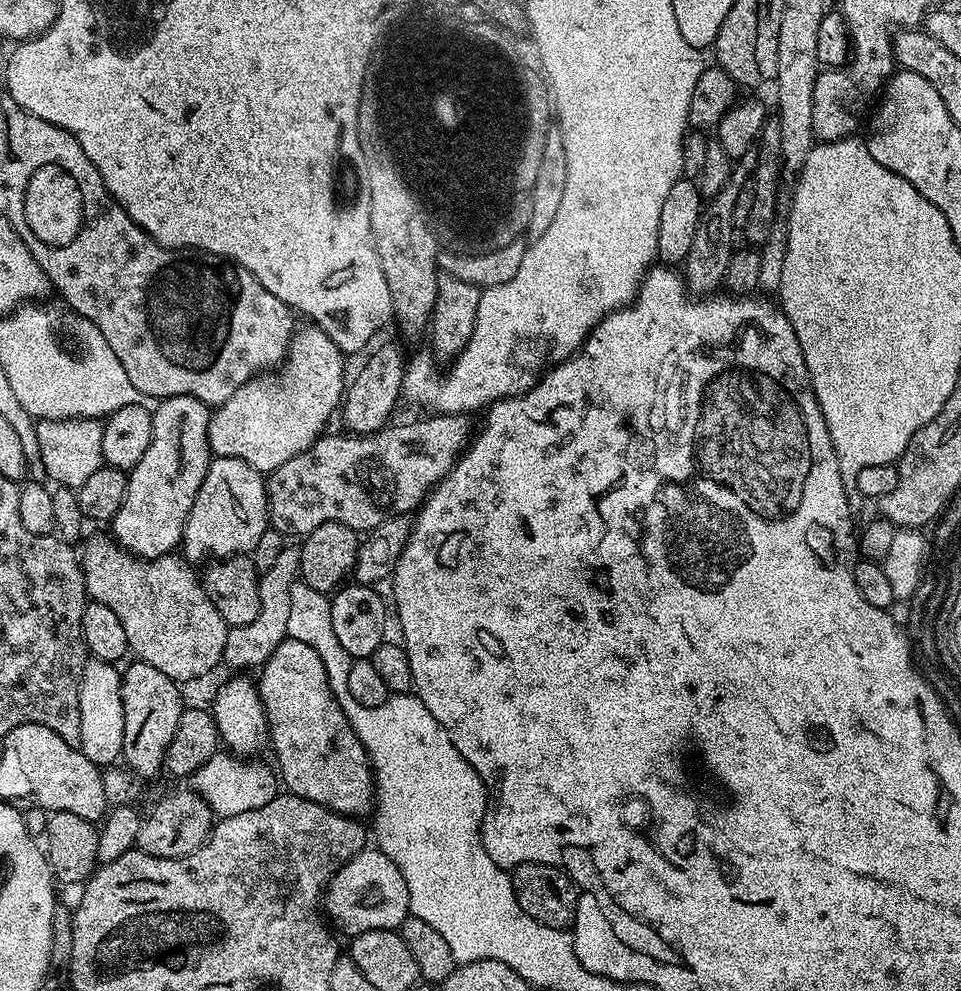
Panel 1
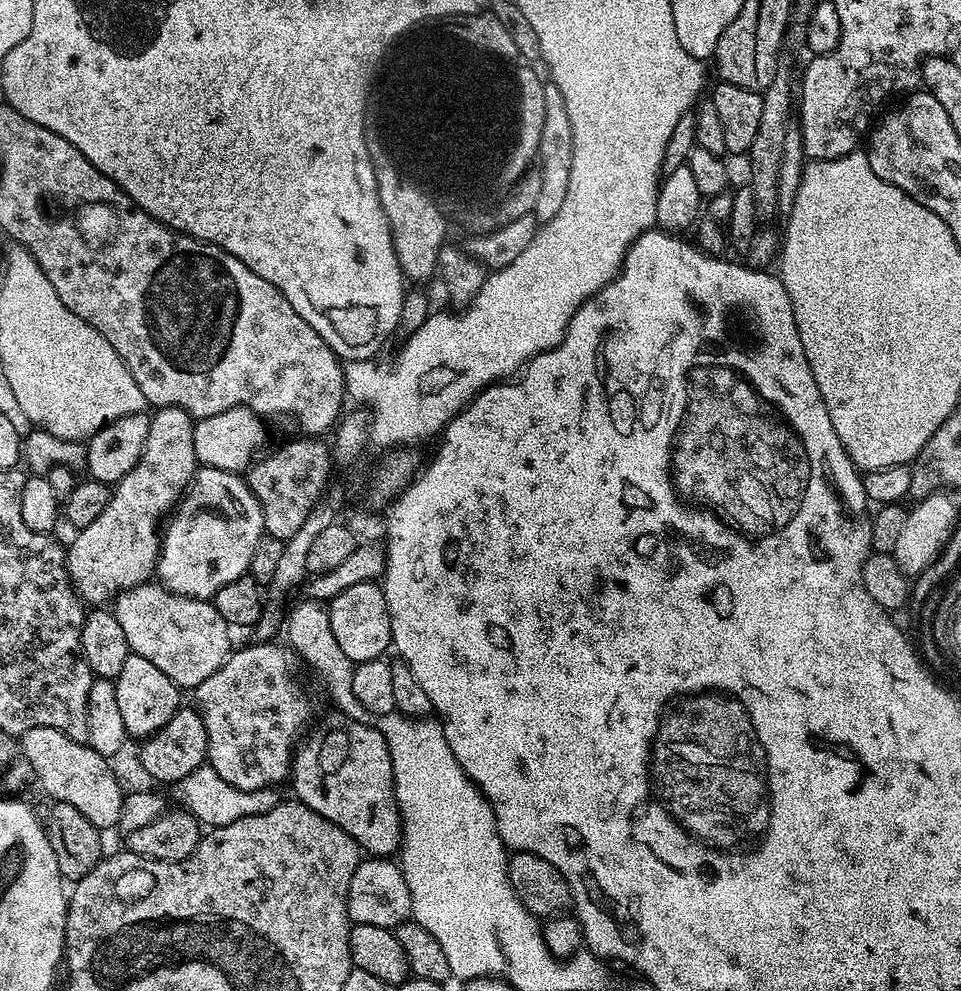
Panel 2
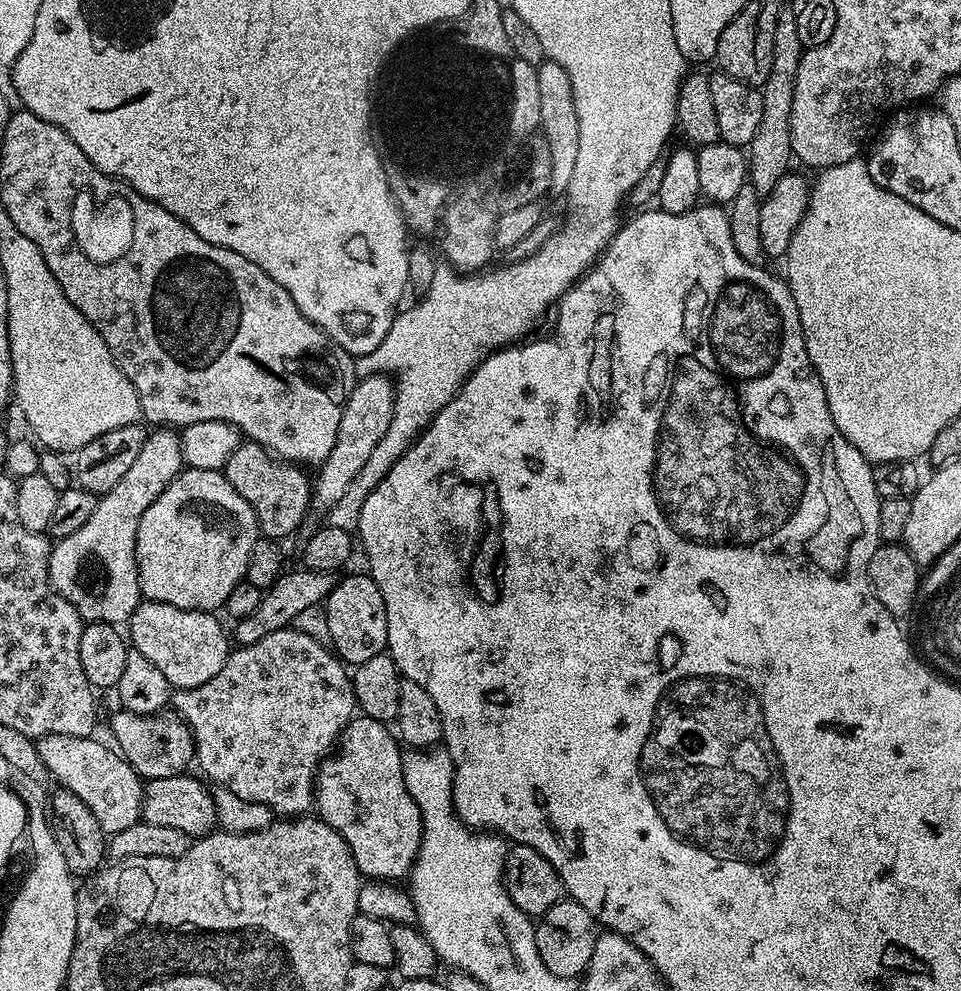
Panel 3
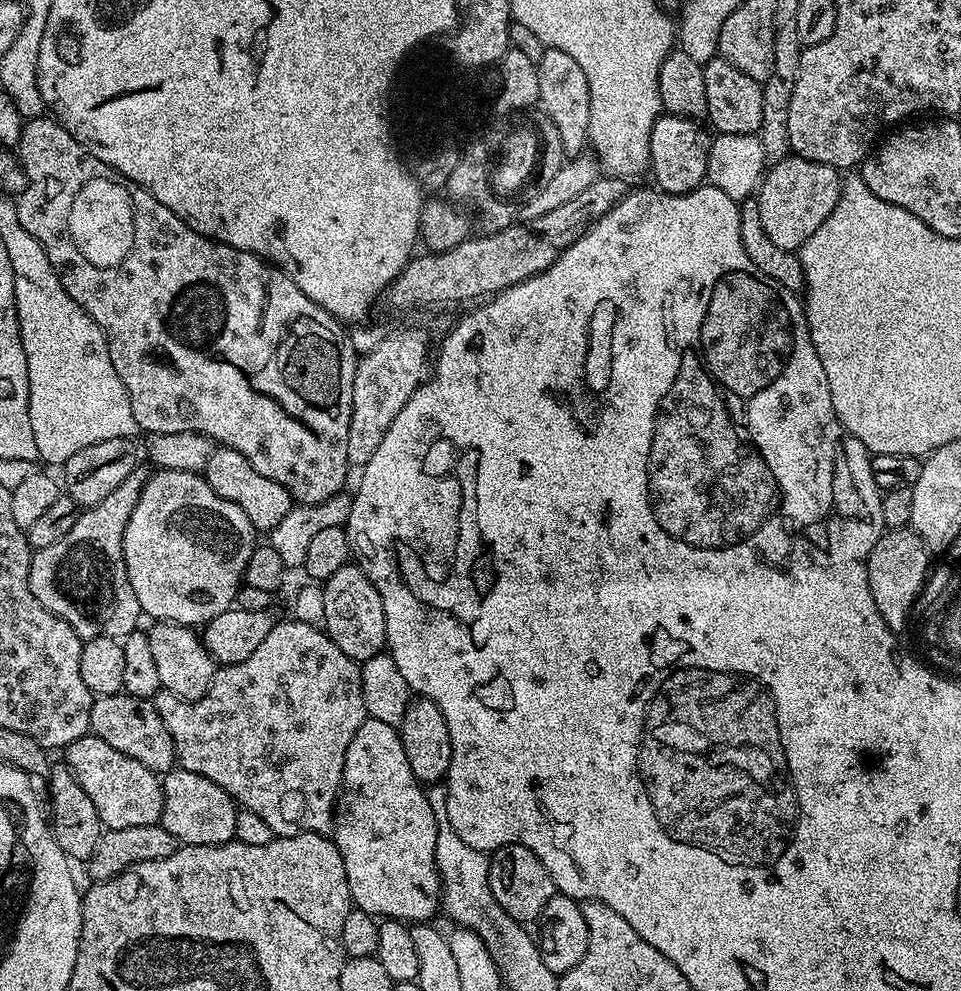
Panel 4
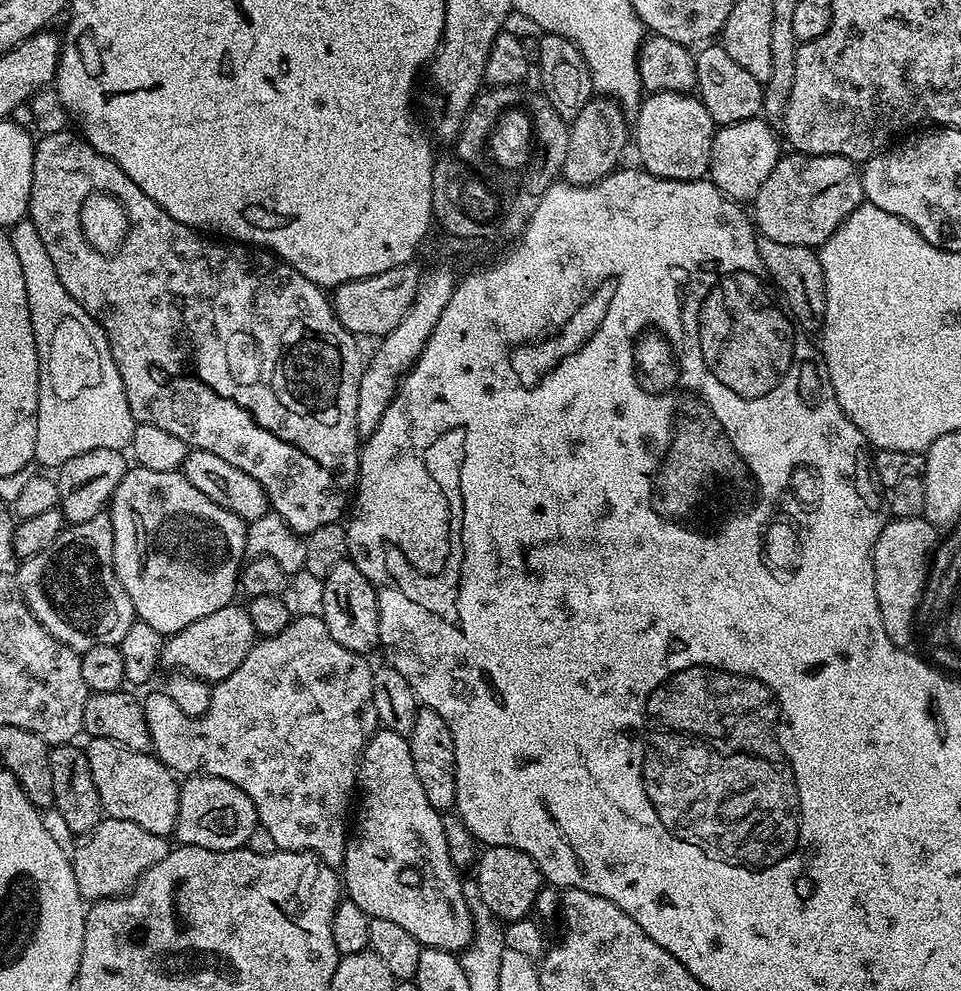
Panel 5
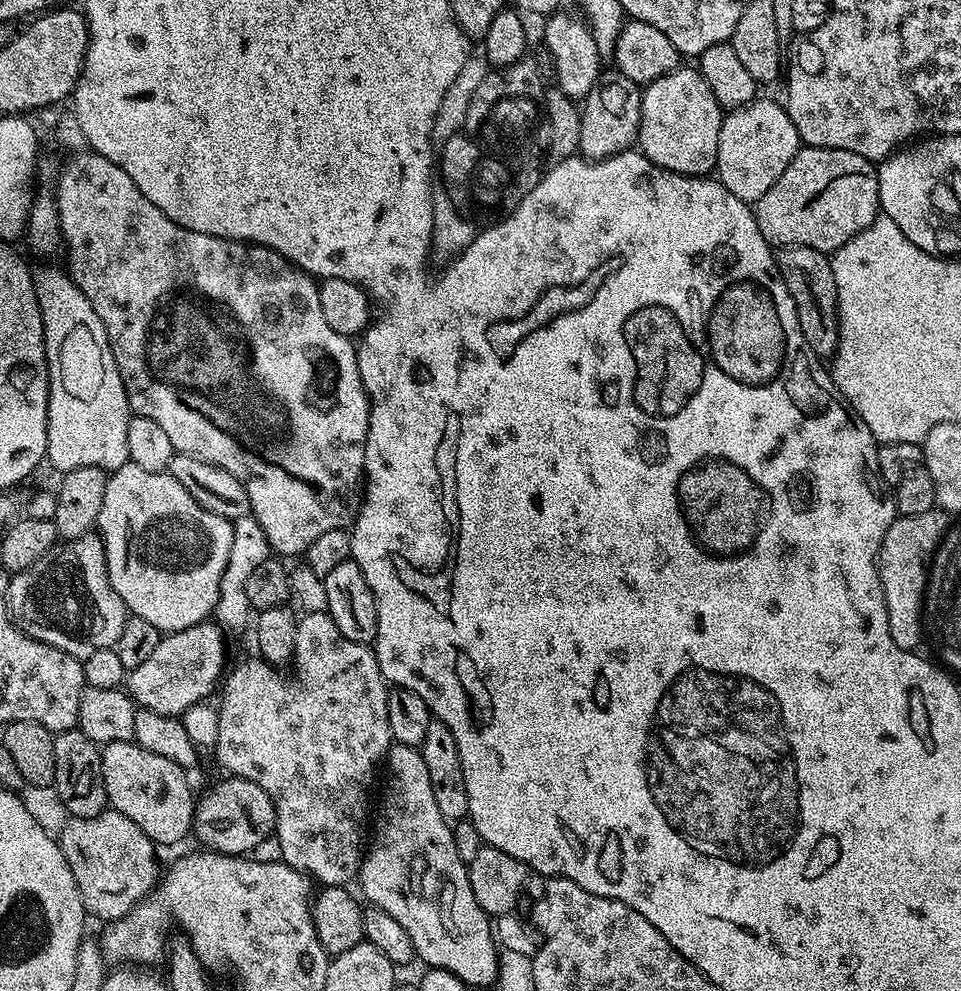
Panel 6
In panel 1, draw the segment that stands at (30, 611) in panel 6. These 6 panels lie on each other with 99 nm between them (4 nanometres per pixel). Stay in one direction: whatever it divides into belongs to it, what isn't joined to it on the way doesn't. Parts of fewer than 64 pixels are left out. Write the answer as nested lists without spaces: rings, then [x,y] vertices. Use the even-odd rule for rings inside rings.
[[[165,396],[157,404],[160,405],[151,409],[154,434],[150,446],[146,446],[146,454],[142,454],[142,459],[127,473],[126,498],[122,498],[122,506],[118,506],[110,521],[112,539],[127,552],[144,560],[167,556],[181,547],[190,506],[194,506],[198,486],[202,486],[208,462],[213,459],[212,447],[208,444],[208,423],[212,417],[209,405],[193,396]]]

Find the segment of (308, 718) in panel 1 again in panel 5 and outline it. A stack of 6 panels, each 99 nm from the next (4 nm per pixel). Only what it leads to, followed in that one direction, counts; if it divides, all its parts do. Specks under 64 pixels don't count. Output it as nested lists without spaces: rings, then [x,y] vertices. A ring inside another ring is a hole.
[[[381,727],[374,735],[368,739],[367,746],[360,756],[360,774],[358,777],[358,804],[360,809],[355,809],[354,823],[350,828],[346,854],[342,865],[342,888],[347,899],[352,900],[370,918],[386,918],[389,922],[403,926],[416,941],[425,948],[439,948],[460,954],[468,947],[472,941],[472,915],[468,909],[468,896],[464,892],[464,884],[460,881],[461,869],[456,867],[455,862],[450,858],[450,846],[446,842],[446,830],[444,829],[444,816],[441,809],[430,806],[430,801],[426,798],[426,793],[422,790],[422,782],[418,782],[418,773],[414,770],[414,758],[410,754],[408,737],[398,734],[394,730]]]

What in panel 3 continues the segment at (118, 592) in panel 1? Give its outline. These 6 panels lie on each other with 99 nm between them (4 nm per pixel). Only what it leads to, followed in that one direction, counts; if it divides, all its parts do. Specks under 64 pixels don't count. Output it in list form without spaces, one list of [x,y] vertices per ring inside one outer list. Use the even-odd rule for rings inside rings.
[[[144,600],[134,610],[132,619],[127,621],[126,632],[131,647],[140,652],[142,658],[150,658],[150,662],[154,662],[154,666],[166,674],[166,682],[173,689],[183,690],[210,682],[210,678],[214,678],[214,674],[226,666],[230,636],[224,633],[218,617],[210,612],[182,610],[157,600]]]

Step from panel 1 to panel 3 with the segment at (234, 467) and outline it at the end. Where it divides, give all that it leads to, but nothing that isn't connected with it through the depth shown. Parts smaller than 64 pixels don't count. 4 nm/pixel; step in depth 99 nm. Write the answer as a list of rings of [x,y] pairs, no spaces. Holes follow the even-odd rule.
[[[185,467],[174,478],[174,482],[170,482],[170,486],[158,494],[150,510],[142,514],[136,535],[140,595],[144,600],[157,600],[182,610],[215,613],[227,605],[230,590],[234,590],[234,586],[245,579],[250,550],[254,550],[256,539],[258,529],[254,510],[246,498],[242,498],[242,494],[230,486],[223,471]]]

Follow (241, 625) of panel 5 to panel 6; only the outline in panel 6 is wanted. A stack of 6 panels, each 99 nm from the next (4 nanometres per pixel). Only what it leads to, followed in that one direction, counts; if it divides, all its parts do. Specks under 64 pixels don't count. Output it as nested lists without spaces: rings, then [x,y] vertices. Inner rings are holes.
[[[216,622],[195,624],[186,630],[161,635],[158,647],[148,655],[146,662],[127,673],[126,691],[132,701],[146,710],[154,710],[154,714],[177,718],[190,706],[207,701],[208,695],[217,691],[226,672],[224,659],[228,648],[224,645],[224,635],[225,629]]]

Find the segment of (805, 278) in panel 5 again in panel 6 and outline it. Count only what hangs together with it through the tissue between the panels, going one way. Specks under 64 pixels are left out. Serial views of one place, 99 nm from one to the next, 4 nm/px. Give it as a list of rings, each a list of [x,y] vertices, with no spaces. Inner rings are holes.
[[[806,246],[781,247],[775,253],[776,271],[786,282],[786,290],[794,298],[802,334],[812,347],[812,352],[821,358],[832,358],[836,354],[840,337],[840,317],[836,314],[838,290],[834,286],[834,270],[831,259],[825,253]]]

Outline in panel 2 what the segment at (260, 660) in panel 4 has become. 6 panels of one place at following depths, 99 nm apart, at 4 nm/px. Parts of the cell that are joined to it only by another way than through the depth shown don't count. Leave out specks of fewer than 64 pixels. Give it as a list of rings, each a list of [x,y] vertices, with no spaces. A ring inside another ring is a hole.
[[[251,643],[245,648],[237,647],[224,665],[214,670],[214,674],[210,674],[206,682],[194,689],[194,704],[206,726],[207,763],[218,772],[223,781],[242,791],[279,786],[283,780],[285,783],[289,779],[294,749],[302,733],[309,727],[308,719],[312,716],[312,704],[308,701],[307,694],[296,685],[296,680],[292,677],[292,671],[296,668],[295,662],[292,661],[293,653],[283,643]]]

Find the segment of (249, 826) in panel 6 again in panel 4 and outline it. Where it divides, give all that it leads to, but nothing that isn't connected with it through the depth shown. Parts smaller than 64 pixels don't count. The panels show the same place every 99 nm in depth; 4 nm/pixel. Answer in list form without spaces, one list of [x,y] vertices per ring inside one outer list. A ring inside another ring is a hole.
[[[179,766],[162,776],[162,814],[160,827],[181,845],[186,844],[231,844],[236,840],[235,827],[238,824],[238,805],[218,782],[202,778]]]

